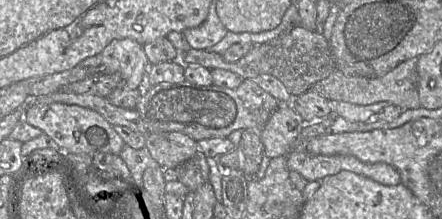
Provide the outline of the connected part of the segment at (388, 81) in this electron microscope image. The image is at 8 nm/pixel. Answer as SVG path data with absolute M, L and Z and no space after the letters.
M412 58L400 63L385 75L377 78L347 76L335 69L328 77L315 83L311 88L330 102L348 102L356 105L371 105L387 102L403 110L421 107L418 96L417 59Z

